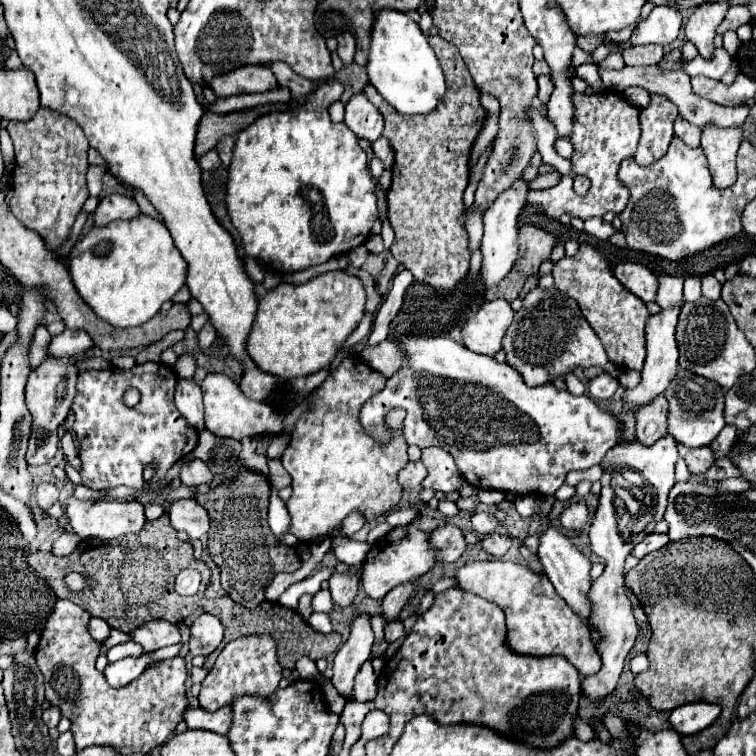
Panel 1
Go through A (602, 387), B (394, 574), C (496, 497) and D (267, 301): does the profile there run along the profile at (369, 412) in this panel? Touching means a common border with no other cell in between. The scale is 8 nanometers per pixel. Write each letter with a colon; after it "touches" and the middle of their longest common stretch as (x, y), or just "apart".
A: touches (596, 400)
B: apart
C: touches (492, 489)
D: apart

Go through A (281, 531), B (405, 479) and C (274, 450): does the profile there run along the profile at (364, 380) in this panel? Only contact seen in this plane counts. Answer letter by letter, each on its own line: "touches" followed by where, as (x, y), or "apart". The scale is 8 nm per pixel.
A: touches (289, 523)
B: touches (397, 479)
C: touches (286, 446)

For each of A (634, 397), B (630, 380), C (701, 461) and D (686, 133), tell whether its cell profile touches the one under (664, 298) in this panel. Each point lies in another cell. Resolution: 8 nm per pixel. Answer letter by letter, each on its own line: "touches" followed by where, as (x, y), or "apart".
A: touches (671, 307)
B: apart
C: apart
D: apart

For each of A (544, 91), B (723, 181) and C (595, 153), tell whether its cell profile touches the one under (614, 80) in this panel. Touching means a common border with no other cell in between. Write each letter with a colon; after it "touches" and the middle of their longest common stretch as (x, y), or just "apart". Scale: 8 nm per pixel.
A: apart
B: touches (721, 127)
C: touches (615, 91)

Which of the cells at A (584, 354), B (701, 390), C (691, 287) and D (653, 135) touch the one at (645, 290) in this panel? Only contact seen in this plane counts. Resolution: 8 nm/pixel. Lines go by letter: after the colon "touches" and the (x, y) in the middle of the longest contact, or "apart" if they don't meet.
A: apart
B: apart
C: apart
D: apart

